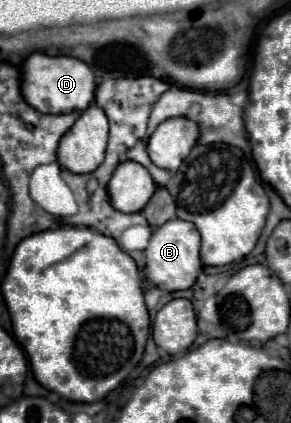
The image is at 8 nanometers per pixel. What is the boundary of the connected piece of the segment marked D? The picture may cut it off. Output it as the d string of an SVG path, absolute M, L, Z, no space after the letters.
M33 52L21 66L21 94L29 106L43 114L63 114L71 110L85 110L95 98L95 76L91 68L71 56L47 56Z

